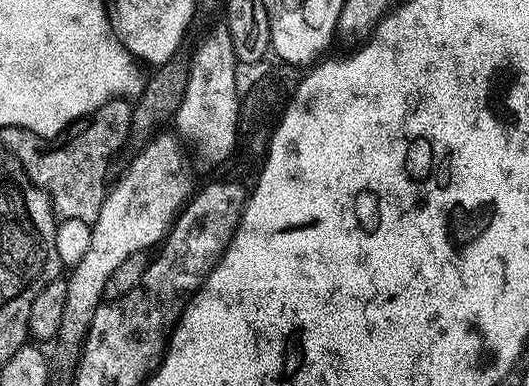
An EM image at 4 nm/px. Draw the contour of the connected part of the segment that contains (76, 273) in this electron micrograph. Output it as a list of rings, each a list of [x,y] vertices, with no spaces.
[[[174,132],[158,133],[132,159],[123,178],[108,188],[101,211],[97,219],[91,222],[93,240],[89,242],[89,251],[85,259],[70,270],[71,277],[66,280],[69,299],[63,328],[68,334],[81,335],[86,332],[95,308],[104,300],[103,292],[109,275],[113,275],[113,270],[124,259],[129,259],[129,255],[154,250],[166,238],[180,209],[192,196],[191,177],[187,174],[187,153],[182,145],[184,142]]]

